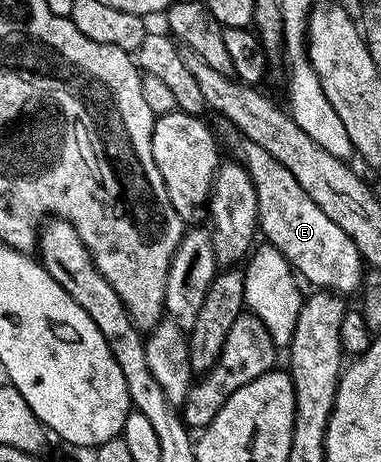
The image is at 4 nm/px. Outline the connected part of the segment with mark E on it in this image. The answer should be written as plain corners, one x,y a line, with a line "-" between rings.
228,131
227,140
231,143
230,154
243,165
252,179
257,194
257,210
259,211
258,231
262,239
288,260
296,273
304,281
315,284
316,289
336,294
358,293
360,291
365,261
359,255
357,246
309,194
297,183
297,178
267,153
257,142
249,142
249,138
240,136
238,132

